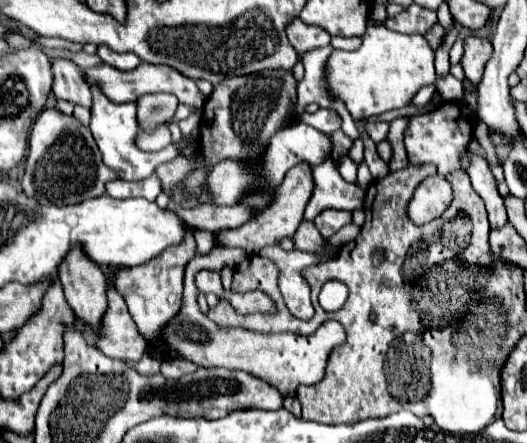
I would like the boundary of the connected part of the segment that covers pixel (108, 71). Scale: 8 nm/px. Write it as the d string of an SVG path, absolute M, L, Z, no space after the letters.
M105 63L95 67L95 69L85 69L85 77L89 83L99 83L103 87L103 93L113 99L115 103L127 103L139 99L139 95L147 93L173 93L179 103L191 105L191 107L203 107L203 93L199 91L197 83L183 75L181 71L175 71L173 67L167 65L151 65L151 63L141 63L133 71L119 71Z

